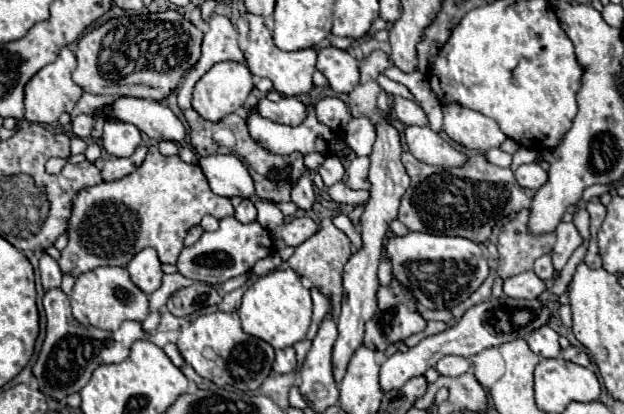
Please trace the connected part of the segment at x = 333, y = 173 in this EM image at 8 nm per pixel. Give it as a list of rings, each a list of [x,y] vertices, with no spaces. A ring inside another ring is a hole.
[[[326,156],[324,164],[318,168],[318,174],[324,180],[324,186],[332,186],[344,178],[344,164],[336,156]]]

